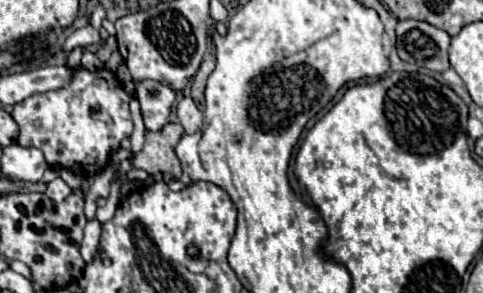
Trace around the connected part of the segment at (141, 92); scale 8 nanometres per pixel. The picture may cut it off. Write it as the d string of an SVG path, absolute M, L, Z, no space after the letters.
M140 80L136 82L136 96L140 100L140 110L144 118L146 130L162 130L162 126L168 122L170 108L176 100L174 90L170 90L166 84L156 80Z

